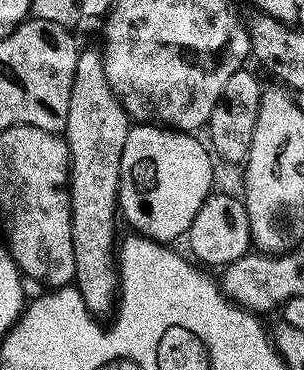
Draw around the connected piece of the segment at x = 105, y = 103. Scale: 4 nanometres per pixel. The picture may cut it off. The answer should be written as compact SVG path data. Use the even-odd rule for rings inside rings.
M83 48L78 55L76 73L68 103L68 121L64 138L70 150L70 220L72 221L72 247L74 249L74 283L84 297L86 308L95 317L109 316L116 307L118 293L118 268L116 266L116 238L114 226L120 223L118 186L120 185L120 157L132 120L107 83L102 54L97 49Z

